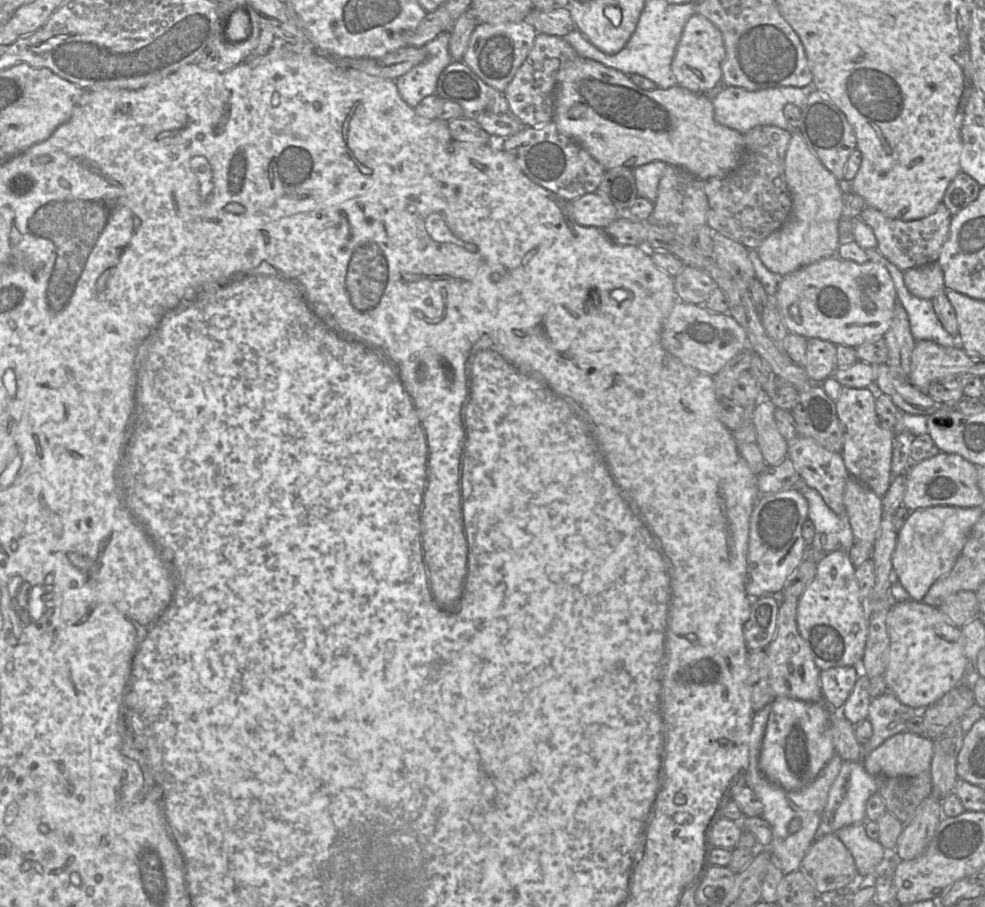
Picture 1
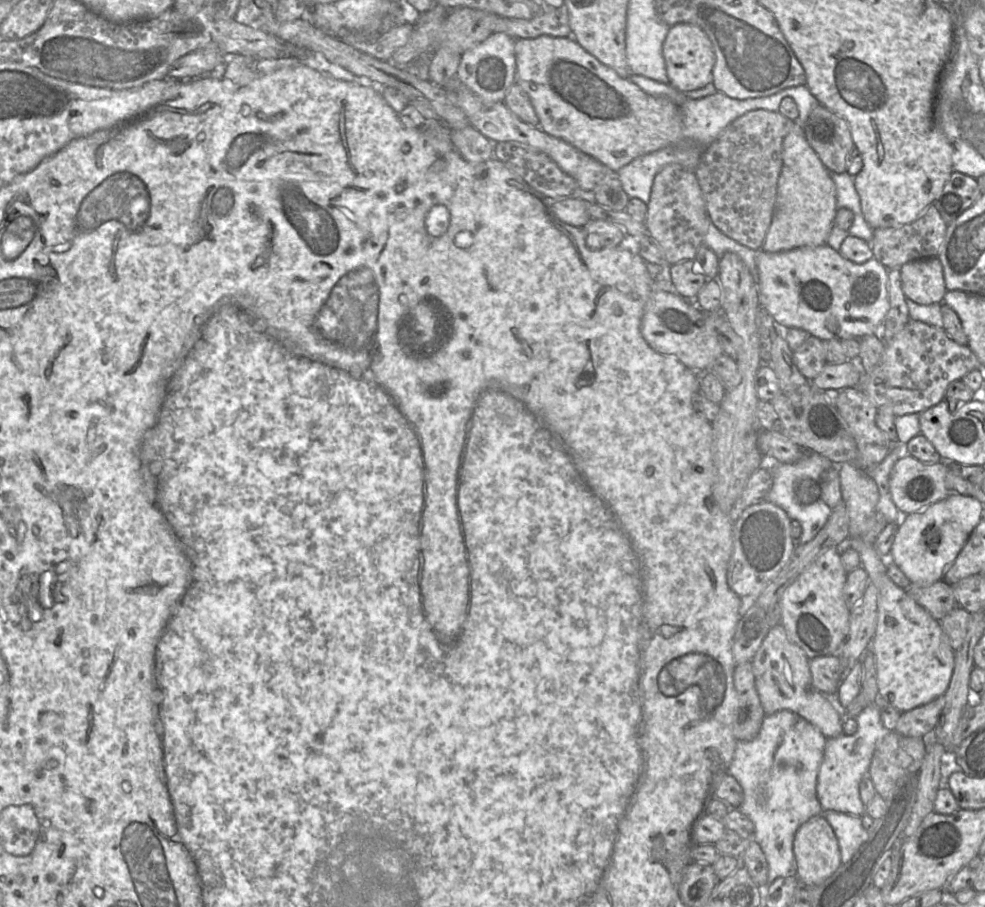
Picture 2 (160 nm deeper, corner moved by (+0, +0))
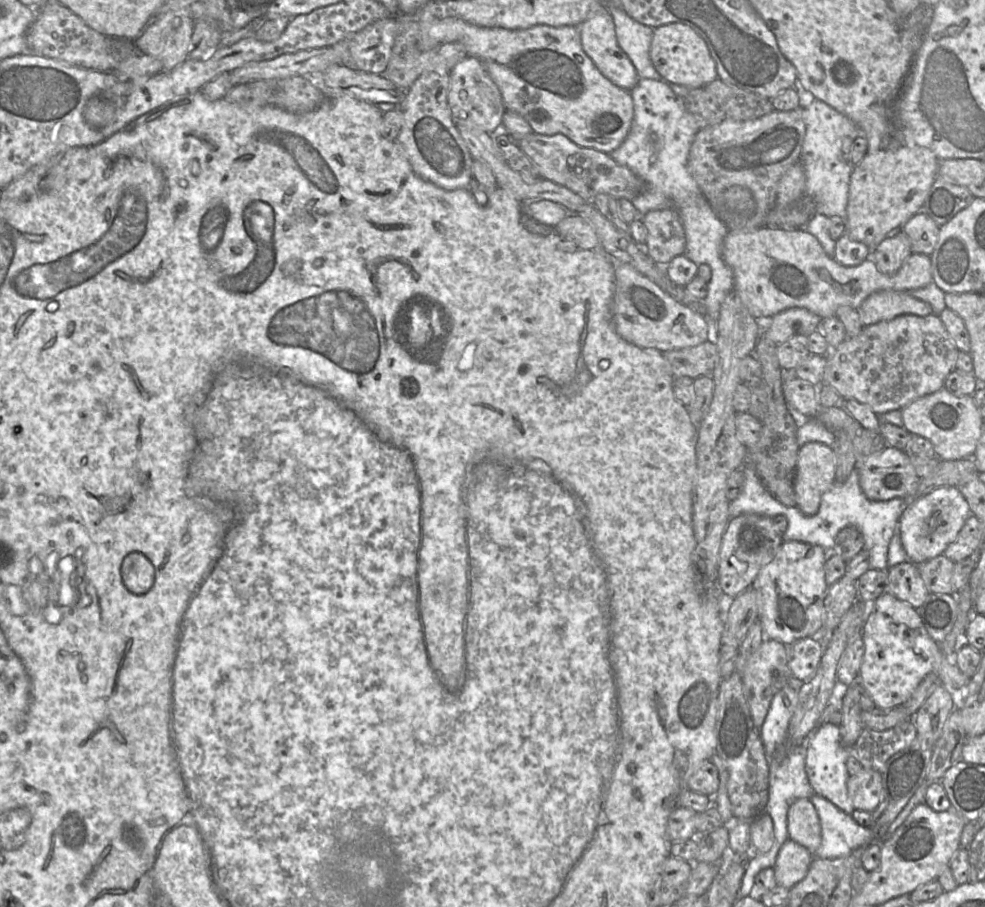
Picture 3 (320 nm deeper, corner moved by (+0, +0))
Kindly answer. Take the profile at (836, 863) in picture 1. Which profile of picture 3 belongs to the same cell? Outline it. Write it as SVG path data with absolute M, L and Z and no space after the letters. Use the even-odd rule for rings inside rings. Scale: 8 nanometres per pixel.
M808 798L795 800L787 814L788 837L805 846L813 855L822 841L821 824L817 811Z

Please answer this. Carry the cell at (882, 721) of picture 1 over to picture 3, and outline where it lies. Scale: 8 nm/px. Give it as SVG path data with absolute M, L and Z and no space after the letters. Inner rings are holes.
M831 722L817 726L806 740L805 770L814 792L825 797L847 814L852 814L855 810L847 790L849 773L846 761L852 751L853 747L845 747L841 744L839 726Z

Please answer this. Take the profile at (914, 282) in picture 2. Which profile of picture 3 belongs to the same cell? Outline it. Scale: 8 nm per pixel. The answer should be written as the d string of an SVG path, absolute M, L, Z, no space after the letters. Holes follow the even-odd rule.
M763 227L756 231L729 231L724 239L723 259L734 274L733 291L754 318L772 318L788 308L805 308L821 318L836 315L840 306L858 309L873 292L879 290L909 291L928 285L932 280L929 255L912 253L894 275L880 272L874 262L864 260L858 266L844 266L826 254L816 237L805 229L782 230Z

